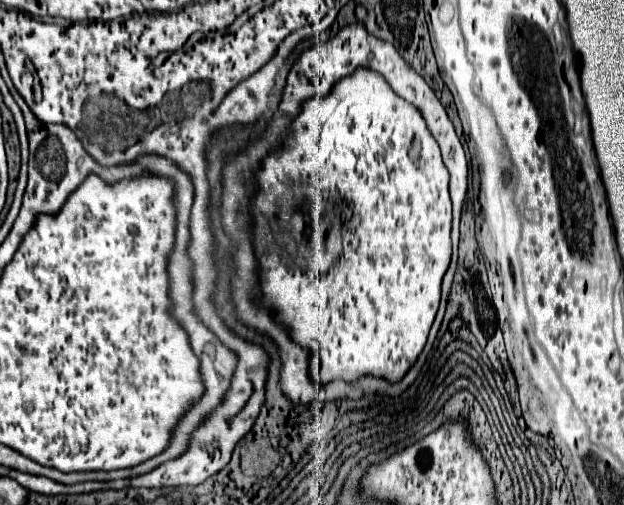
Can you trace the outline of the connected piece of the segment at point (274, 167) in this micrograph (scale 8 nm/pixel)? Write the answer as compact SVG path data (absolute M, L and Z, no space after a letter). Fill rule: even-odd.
M358 66L350 76L346 76L346 78L342 78L342 80L338 80L334 86L332 86L332 90L330 90L330 94L326 96L326 98L310 98L310 100L306 100L306 102L302 102L302 108L300 108L300 114L292 120L292 124L290 124L290 128L288 128L288 134L286 134L286 140L284 140L284 144L278 148L275 152L268 154L268 157L265 158L257 170L252 172L252 184L256 186L254 188L254 193L252 198L250 198L250 210L253 215L253 221L250 225L250 229L253 234L253 244L255 248L255 254L259 266L258 270L258 288L260 288L260 296L256 298L256 306L258 308L262 308L262 310L268 310L268 312L272 312L274 314L274 322L276 324L280 324L280 326L284 326L286 328L286 332L290 334L290 338L292 338L292 342L296 344L296 346L300 346L300 348L304 348L304 350L308 350L310 352L310 376L314 378L314 382L318 384L318 386L326 386L326 384L330 384L330 382L334 382L334 380L344 380L344 382L356 382L356 380L360 380L362 376L380 376L380 378L384 378L386 382L390 382L390 384L396 384L396 382L400 382L406 374L408 374L408 370L412 368L412 364L418 360L418 356L422 354L422 350L424 350L424 346L426 346L426 340L428 340L428 334L430 334L430 328L432 328L432 322L434 322L434 318L436 318L436 312L438 312L438 306L440 306L440 292L442 292L442 278L444 278L444 274L446 274L446 270L448 270L448 266L450 266L450 260L452 260L452 238L450 238L450 230L452 230L452 200L450 200L450 190L448 190L448 182L450 182L450 172L448 172L448 168L444 166L444 162L442 162L442 152L440 152L440 146L438 146L438 142L436 142L436 138L432 136L432 132L430 132L430 128L428 128L428 124L426 124L426 120L422 118L422 112L414 106L414 104L410 104L410 102L406 102L404 98L400 98L398 94L394 94L394 90L392 90L392 86L386 82L386 78L382 78L382 74L378 74L378 72L374 72L374 70L368 70L368 68L364 68L364 66ZM282 183L289 183L290 185L295 184L307 184L314 186L317 190L324 190L327 193L331 192L331 198L337 203L335 207L335 214L338 215L342 220L342 256L340 256L340 260L338 262L334 262L332 264L332 268L330 268L330 274L326 276L326 278L320 278L316 272L310 272L309 269L304 268L295 268L290 269L289 263L293 263L293 256L290 252L288 246L285 248L280 248L277 242L277 239L280 236L290 236L290 238L296 238L298 242L302 242L300 238L302 238L302 234L304 234L304 228L306 228L306 220L304 220L304 216L302 216L302 212L296 212L296 214L292 214L290 210L282 210L279 213L279 207L283 205L287 205L289 202L289 197L287 195L280 194L280 186ZM264 241L267 242L265 249L270 251L270 254L266 257L264 256L262 251L262 246L264 245Z

